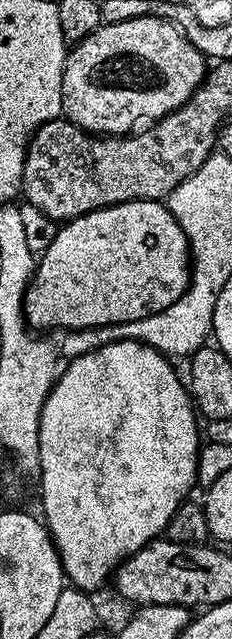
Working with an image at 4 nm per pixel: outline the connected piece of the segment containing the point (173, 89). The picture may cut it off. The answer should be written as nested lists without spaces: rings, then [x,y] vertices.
[[[140,17],[139,19],[127,19],[123,23],[101,24],[94,33],[87,35],[87,39],[76,42],[68,50],[63,71],[63,87],[61,88],[61,108],[64,116],[73,125],[77,125],[86,133],[98,135],[128,135],[140,130],[142,126],[148,127],[155,121],[166,117],[171,111],[183,107],[193,96],[193,92],[201,86],[207,76],[207,58],[185,38],[181,28],[172,25],[170,21],[164,21],[158,17]]]

